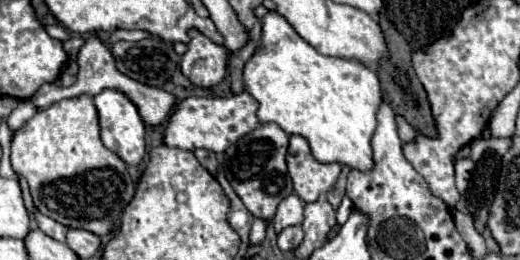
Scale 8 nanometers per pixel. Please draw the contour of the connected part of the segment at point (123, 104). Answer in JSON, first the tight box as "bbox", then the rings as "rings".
{"bbox":[93,89,145,165],"rings":[[[103,89],[99,95],[93,97],[93,101],[99,111],[101,139],[103,139],[105,147],[115,151],[127,165],[137,165],[145,155],[145,141],[143,141],[145,123],[139,115],[139,109],[135,107],[135,103],[131,103],[131,99],[117,89]]]}

